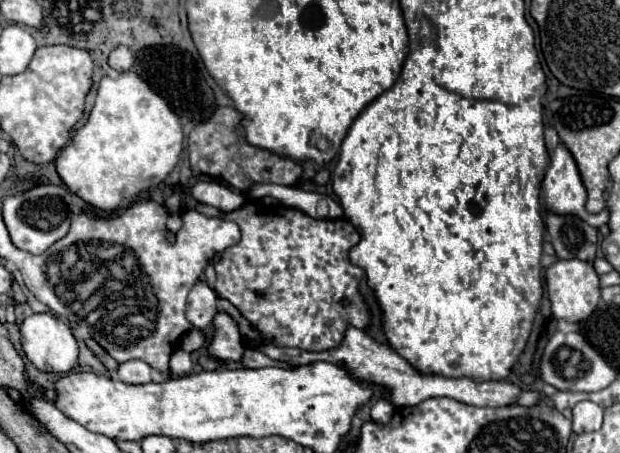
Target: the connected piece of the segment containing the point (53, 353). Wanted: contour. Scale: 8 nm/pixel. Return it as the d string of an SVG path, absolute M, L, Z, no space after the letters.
M41 313L31 315L21 323L21 343L27 359L39 369L39 371L51 371L51 373L69 373L79 363L79 345L69 329L61 319L57 319L53 313Z

